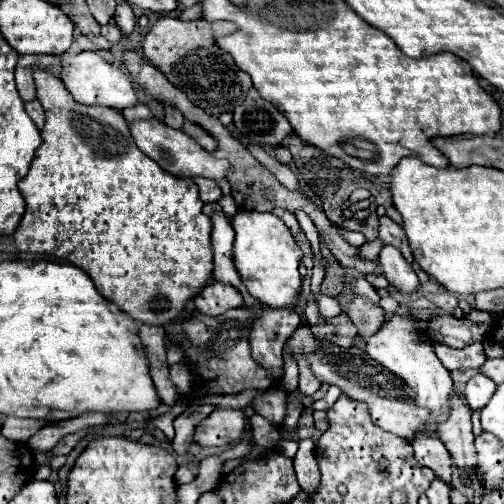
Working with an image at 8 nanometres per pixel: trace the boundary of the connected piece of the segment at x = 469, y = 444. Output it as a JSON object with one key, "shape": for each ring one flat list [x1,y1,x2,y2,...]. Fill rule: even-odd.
{"shape":[[457,392,451,394,451,414,441,424,439,438,447,446,449,454,453,456,455,464,469,472,477,466,475,448,473,448,473,432,471,432,471,410,465,406,463,400,459,400]]}

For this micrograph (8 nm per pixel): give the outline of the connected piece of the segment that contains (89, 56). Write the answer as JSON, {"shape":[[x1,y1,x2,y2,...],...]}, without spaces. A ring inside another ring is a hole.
{"shape":[[81,52,77,56,63,56,63,74,61,80,65,84,65,88,73,94,73,98,81,104,95,104,95,106,109,106,113,110,125,110,135,106,137,100,137,92,129,80,129,76,125,72,121,72,119,68,115,68,113,64,105,62,99,54,95,52]]}

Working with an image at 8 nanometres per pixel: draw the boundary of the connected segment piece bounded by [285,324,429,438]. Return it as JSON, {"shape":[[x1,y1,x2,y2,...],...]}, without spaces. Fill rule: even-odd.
{"shape":[[299,324,285,344,291,348,291,354,297,362,301,358,309,362,313,376,321,384,339,386,345,396,361,404,367,404,373,422,383,430,393,432,395,436,401,436,401,438,411,438,417,432,425,432,425,420,429,418,429,412,425,408,415,406,409,386,387,368,381,368,381,364,369,358,365,350,355,350,355,348,343,350,333,342,321,340,311,332,311,324]]}

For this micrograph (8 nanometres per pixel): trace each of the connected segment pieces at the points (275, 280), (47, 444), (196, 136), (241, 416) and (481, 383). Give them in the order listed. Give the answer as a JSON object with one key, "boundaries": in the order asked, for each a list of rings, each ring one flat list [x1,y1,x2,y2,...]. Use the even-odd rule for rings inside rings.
{"boundaries":[[[237,212,231,224,235,228,233,262,249,294,263,302,265,308,269,306,273,310,291,310,291,302,295,302,301,292,301,276,297,266,303,252,291,236,289,228,271,212]],[[83,414,79,418,71,418,71,420,63,420,63,422,53,422,53,424,47,424,45,428,41,428,35,436,31,436,27,446,31,448,31,452,47,452,63,436,73,434,77,430,85,430,85,428,93,428,93,426,105,424,109,420,111,420,111,414]],[[185,122,185,126,183,126,183,130,197,142,197,144,201,144,207,152,213,152,215,150,215,146,217,146,217,142,201,128,201,126,197,126,197,124,191,124,191,122]],[[219,406,195,428,195,442,201,446,217,448,233,446,243,436,245,420,247,418,243,410]],[[475,374,465,386,465,400,471,410,481,410,495,394,495,384,483,374]]]}

